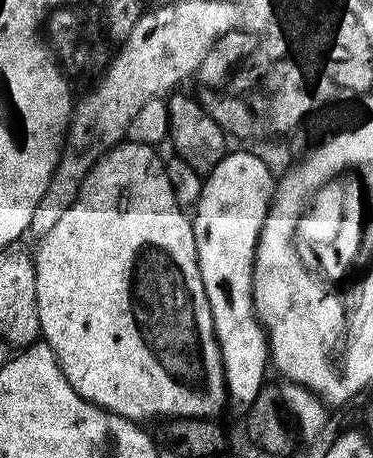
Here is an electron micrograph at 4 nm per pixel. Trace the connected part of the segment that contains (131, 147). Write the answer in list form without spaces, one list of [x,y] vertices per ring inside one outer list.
[[[122,140],[105,151],[87,172],[74,202],[67,208],[51,230],[36,239],[37,250],[32,251],[35,268],[35,296],[41,325],[40,337],[51,348],[63,376],[89,402],[102,406],[112,414],[130,418],[138,424],[145,424],[148,418],[170,420],[172,418],[216,419],[217,413],[227,406],[225,389],[225,369],[221,364],[221,350],[217,347],[217,333],[213,331],[211,304],[203,288],[199,272],[197,245],[193,235],[190,215],[181,208],[175,198],[175,191],[168,179],[166,159],[157,155],[158,151],[142,142]]]

